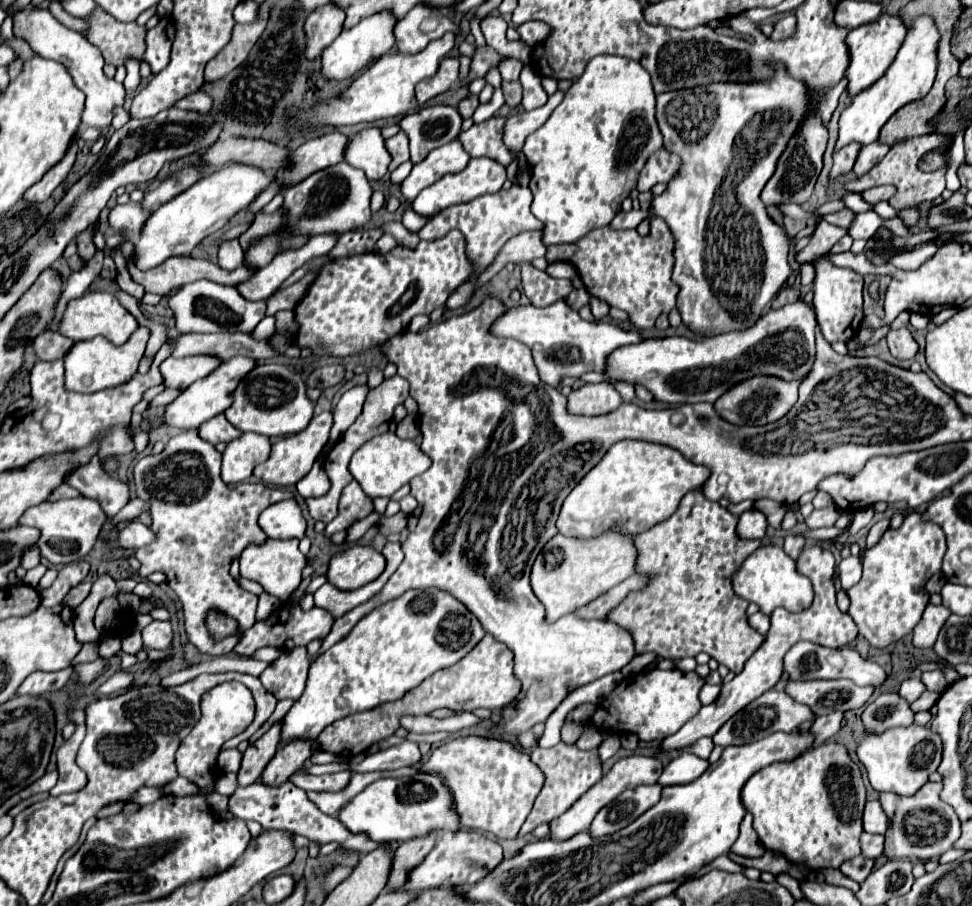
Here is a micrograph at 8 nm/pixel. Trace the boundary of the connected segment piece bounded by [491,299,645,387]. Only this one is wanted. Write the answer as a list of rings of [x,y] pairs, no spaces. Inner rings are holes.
[[[563,299],[549,307],[513,307],[497,319],[491,327],[497,337],[513,337],[525,343],[533,351],[533,361],[539,379],[551,387],[559,387],[563,377],[579,377],[587,371],[605,371],[607,357],[617,349],[631,343],[641,343],[645,337],[637,331],[623,331],[615,323],[607,321],[583,321]]]

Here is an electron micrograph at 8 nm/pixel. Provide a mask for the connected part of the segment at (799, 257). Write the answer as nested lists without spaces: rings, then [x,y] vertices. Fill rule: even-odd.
[[[821,220],[815,228],[809,245],[801,253],[795,255],[795,261],[797,263],[807,263],[807,261],[813,261],[813,259],[817,259],[821,255],[827,255],[831,251],[831,247],[845,234],[847,234],[846,229]]]

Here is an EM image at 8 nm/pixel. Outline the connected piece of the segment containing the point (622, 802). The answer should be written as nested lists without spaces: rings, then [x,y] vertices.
[[[641,785],[629,791],[623,791],[609,805],[605,805],[593,819],[589,827],[591,837],[605,837],[621,831],[633,823],[641,813],[653,807],[661,799],[661,785]]]

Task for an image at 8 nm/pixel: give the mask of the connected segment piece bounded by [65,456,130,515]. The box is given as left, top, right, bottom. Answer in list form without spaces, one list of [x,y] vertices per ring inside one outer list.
[[[98,456],[76,469],[65,482],[79,489],[83,496],[97,500],[106,515],[109,512],[119,512],[130,499],[128,484],[106,473]]]

